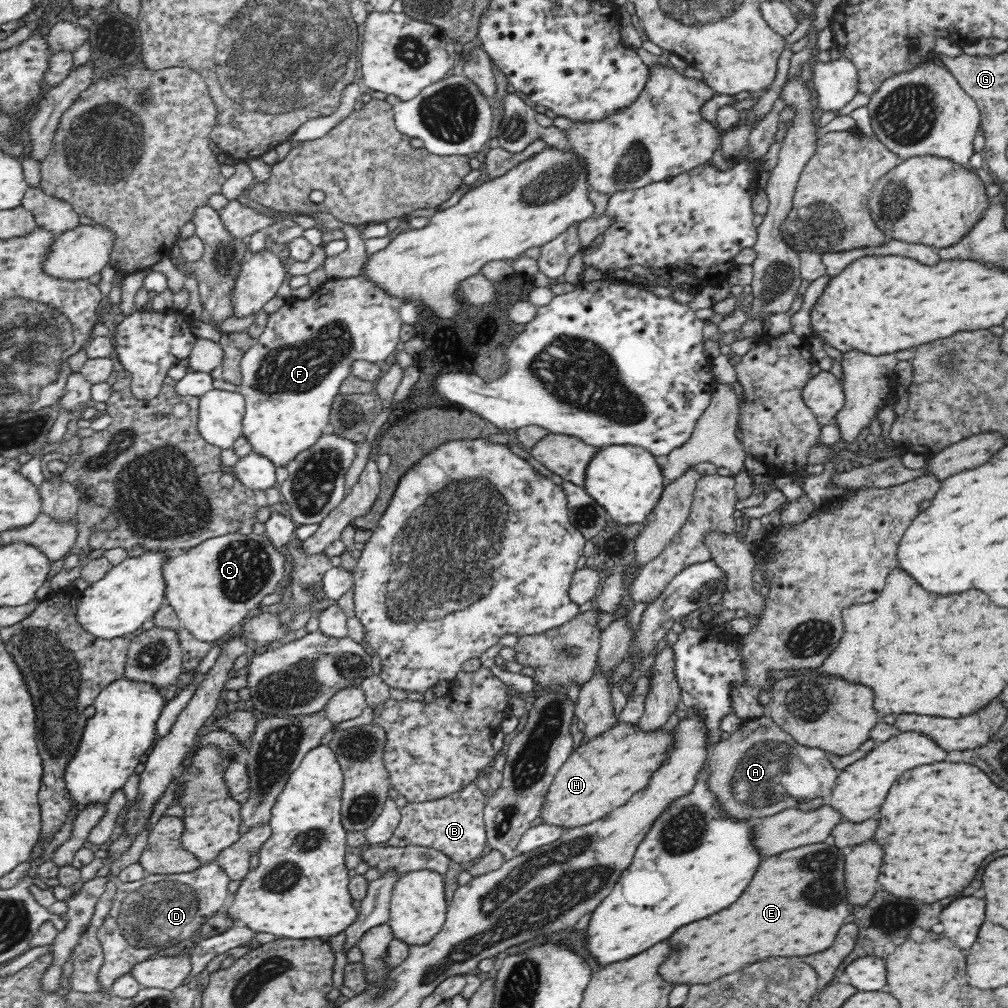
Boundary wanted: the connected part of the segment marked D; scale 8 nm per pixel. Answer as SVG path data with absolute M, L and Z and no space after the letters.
M216 862L201 864L196 870L178 874L146 874L134 882L117 880L116 896L108 916L99 926L98 939L104 954L99 980L108 990L116 978L131 973L138 962L152 954L190 939L195 931L224 906L230 877Z

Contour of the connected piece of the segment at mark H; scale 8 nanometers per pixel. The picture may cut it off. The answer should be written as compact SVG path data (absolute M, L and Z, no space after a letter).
M618 722L604 734L585 739L557 770L540 810L542 822L568 829L581 827L625 805L666 762L668 752L674 750L673 734L662 728L643 732L638 725Z

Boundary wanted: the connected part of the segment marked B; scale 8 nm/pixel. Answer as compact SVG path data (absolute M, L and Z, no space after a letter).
M476 781L468 786L440 798L426 802L408 802L401 808L401 819L398 828L388 845L402 847L408 844L427 846L448 855L454 862L468 863L478 858L486 848L486 827L483 810L486 804L485 794L478 789Z

